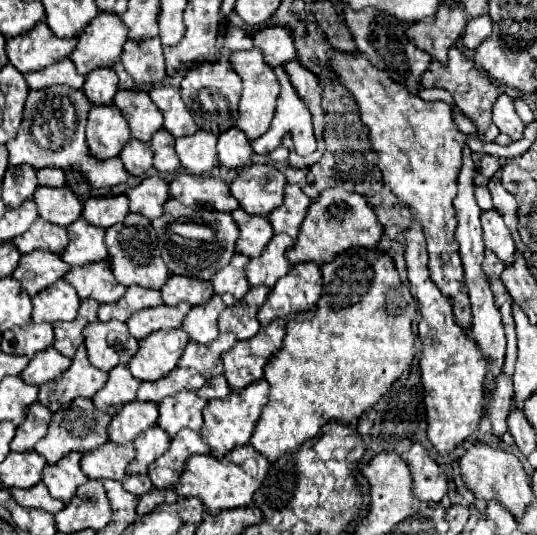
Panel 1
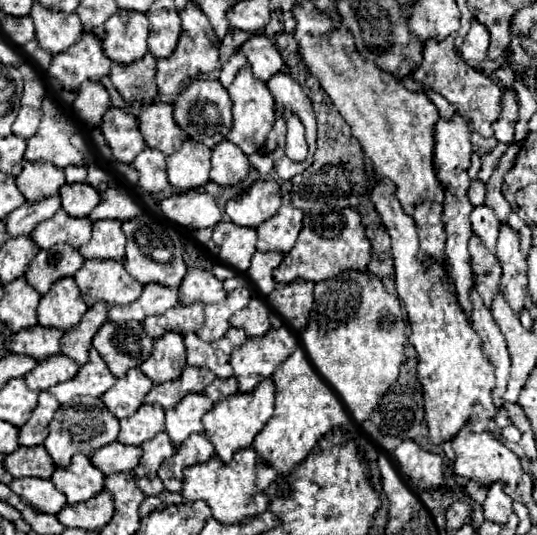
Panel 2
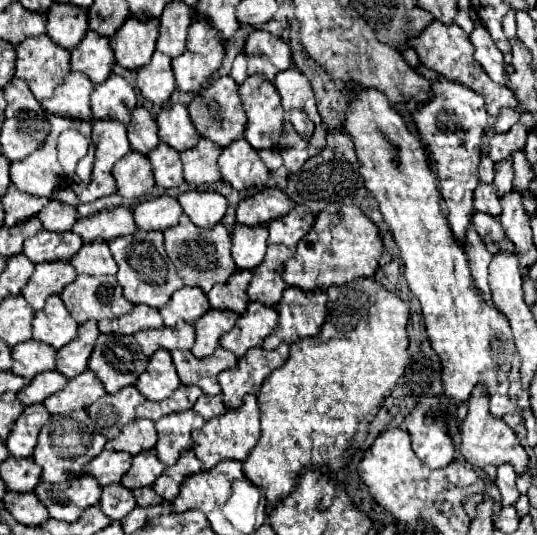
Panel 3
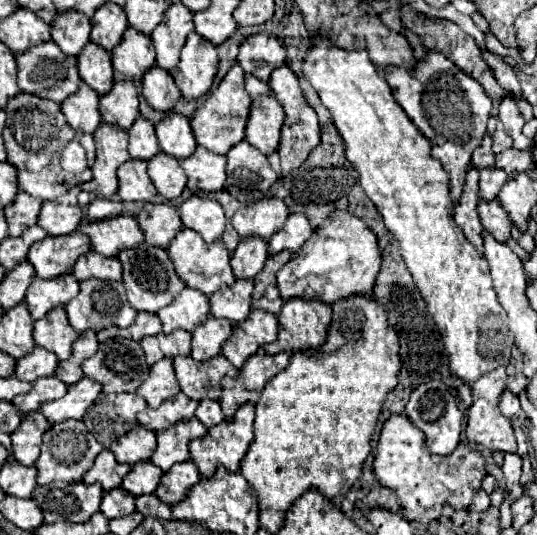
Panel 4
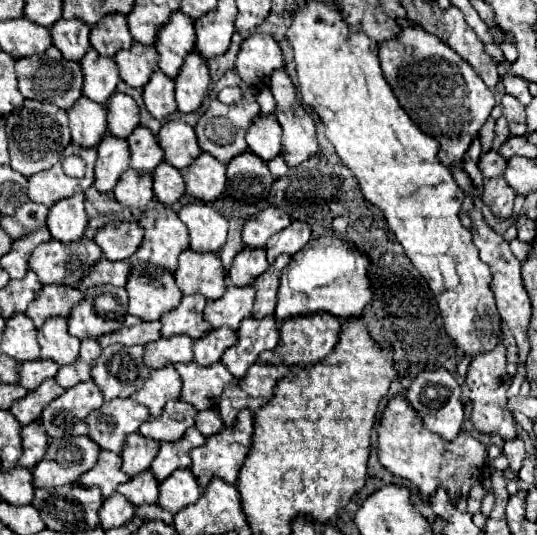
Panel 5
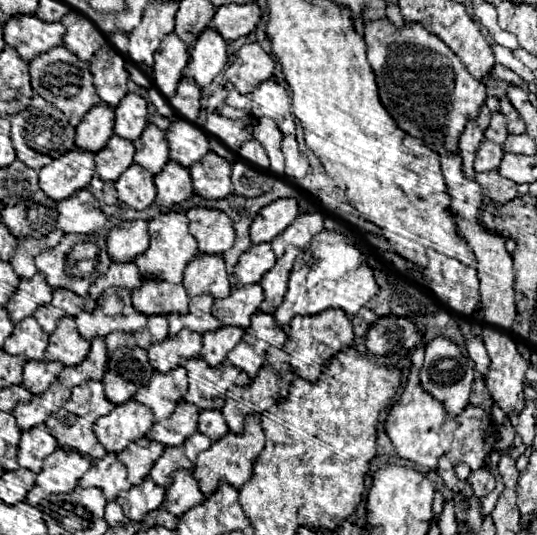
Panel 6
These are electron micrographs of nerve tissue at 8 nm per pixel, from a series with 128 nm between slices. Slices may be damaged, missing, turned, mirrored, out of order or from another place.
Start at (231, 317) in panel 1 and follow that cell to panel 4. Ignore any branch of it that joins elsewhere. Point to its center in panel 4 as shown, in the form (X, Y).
(262, 327)

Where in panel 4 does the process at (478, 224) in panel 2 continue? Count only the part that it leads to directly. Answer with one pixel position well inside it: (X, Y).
(491, 182)

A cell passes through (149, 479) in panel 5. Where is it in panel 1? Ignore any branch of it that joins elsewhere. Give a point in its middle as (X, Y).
(154, 442)

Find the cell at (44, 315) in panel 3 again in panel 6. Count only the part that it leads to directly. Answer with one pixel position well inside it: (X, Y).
(65, 345)

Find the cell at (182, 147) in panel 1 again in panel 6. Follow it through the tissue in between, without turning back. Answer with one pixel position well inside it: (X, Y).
(212, 177)

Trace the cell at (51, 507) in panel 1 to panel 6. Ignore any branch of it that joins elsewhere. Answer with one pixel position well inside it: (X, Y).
(24, 523)

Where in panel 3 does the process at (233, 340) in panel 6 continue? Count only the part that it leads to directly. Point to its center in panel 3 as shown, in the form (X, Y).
(209, 329)

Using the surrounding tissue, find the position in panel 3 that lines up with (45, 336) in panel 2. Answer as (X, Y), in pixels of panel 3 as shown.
(38, 342)

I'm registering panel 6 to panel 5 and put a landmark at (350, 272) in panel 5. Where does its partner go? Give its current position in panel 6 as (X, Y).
(360, 258)

